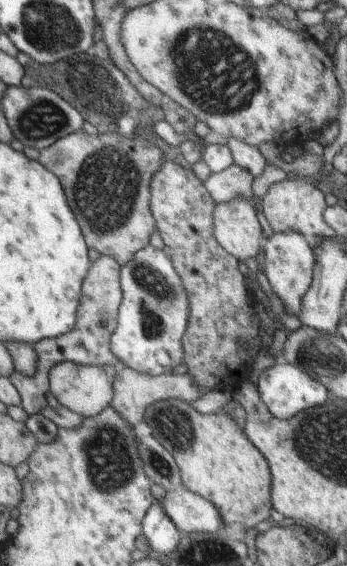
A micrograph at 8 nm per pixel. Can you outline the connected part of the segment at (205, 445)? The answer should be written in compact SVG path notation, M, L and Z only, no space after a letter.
M164 400L156 402L146 410L146 422L152 427L154 438L174 456L182 476L182 487L210 500L216 506L224 527L242 524L244 528L257 527L260 522L271 518L271 475L270 468L262 452L243 434L242 428L230 415L199 414L186 401Z

